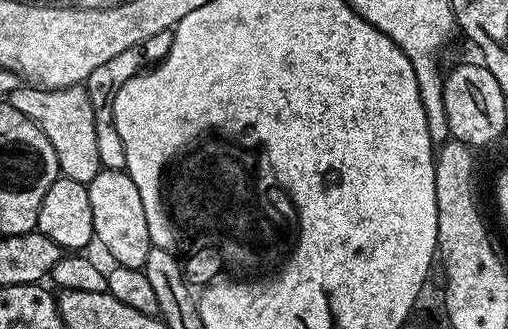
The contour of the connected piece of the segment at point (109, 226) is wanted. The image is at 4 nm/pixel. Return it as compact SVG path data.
M103 169L87 186L96 242L105 246L106 253L113 258L116 266L144 268L151 244L147 233L147 216L143 213L143 201L139 201L139 189L135 189L135 181L131 181L125 170Z

